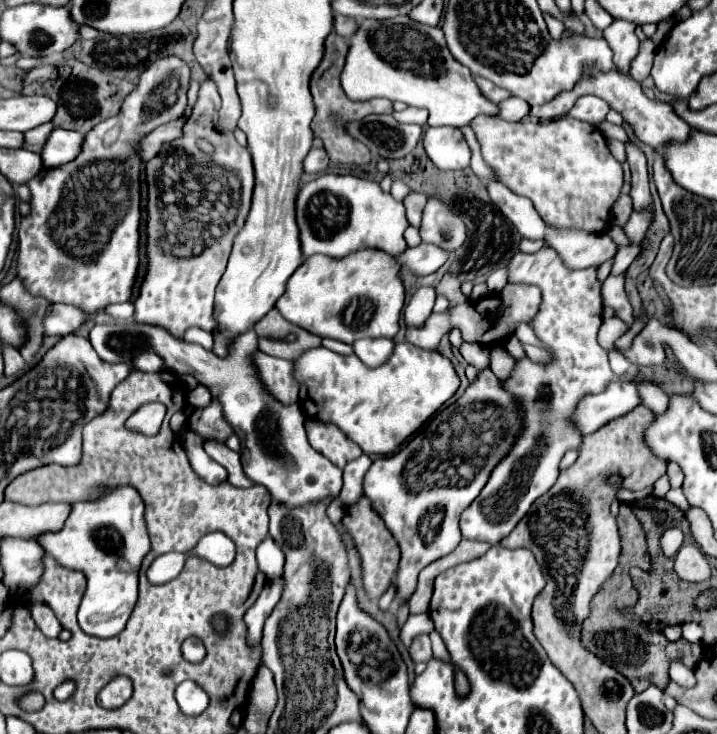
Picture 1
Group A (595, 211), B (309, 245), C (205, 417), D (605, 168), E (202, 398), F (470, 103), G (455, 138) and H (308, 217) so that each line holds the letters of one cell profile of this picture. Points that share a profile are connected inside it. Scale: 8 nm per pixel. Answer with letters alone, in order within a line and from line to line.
A D
B H
C
E
F
G

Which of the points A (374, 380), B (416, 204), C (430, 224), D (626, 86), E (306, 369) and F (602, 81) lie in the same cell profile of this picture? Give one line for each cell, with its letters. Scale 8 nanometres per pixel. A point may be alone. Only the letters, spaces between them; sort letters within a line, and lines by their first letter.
A E
B
C
D F

